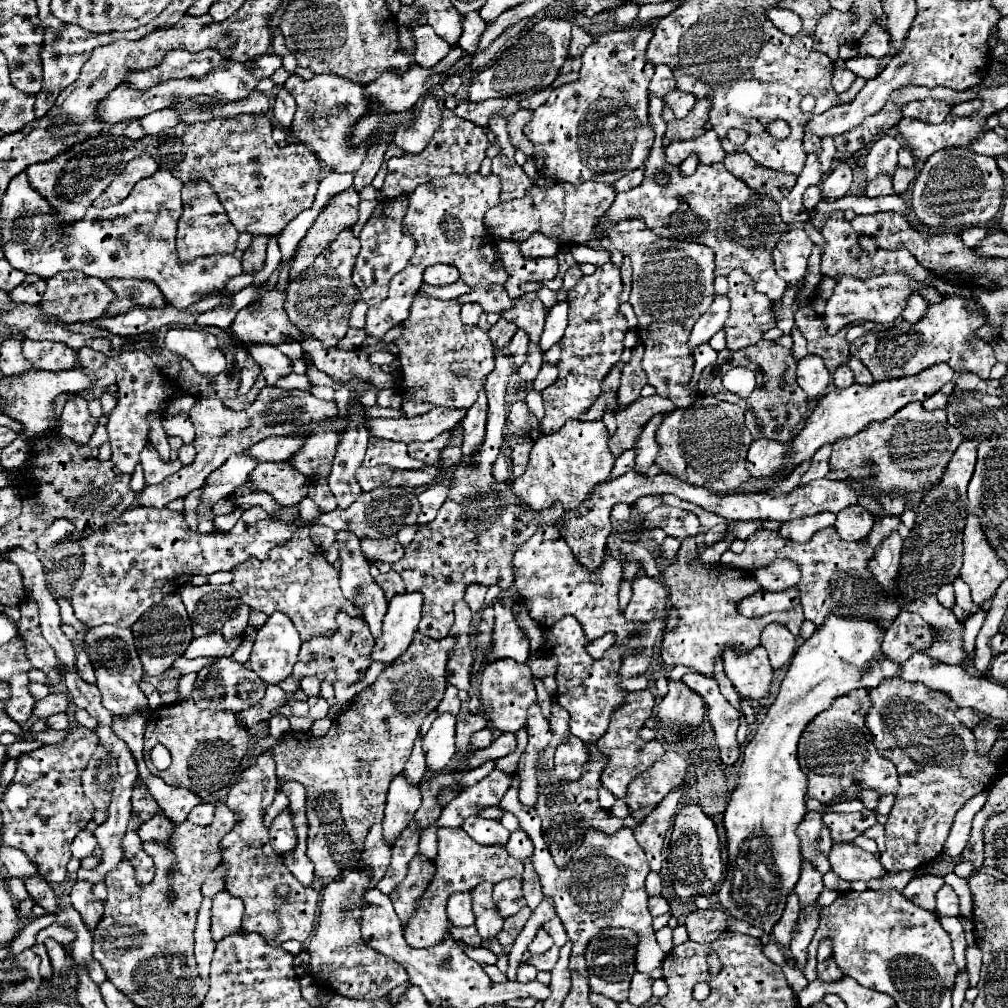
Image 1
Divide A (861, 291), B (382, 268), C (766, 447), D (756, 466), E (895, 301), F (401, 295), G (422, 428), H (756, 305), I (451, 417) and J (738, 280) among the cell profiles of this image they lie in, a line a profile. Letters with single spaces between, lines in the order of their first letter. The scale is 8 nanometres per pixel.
A E
B
C D
F
G I
H J

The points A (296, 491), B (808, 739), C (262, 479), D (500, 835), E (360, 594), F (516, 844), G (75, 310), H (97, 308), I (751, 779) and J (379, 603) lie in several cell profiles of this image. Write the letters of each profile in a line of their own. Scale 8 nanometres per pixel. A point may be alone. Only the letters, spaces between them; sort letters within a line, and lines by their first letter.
A C
B
D
E J
F
G H
I

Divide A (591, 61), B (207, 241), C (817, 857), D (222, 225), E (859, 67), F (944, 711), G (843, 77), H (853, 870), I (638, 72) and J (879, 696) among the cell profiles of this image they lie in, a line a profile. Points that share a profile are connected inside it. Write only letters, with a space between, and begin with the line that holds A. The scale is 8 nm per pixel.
A I
B D
C
E
F J
G
H

